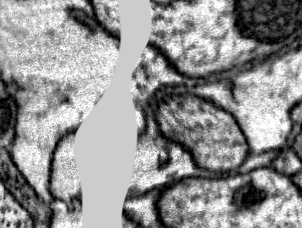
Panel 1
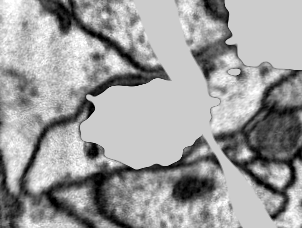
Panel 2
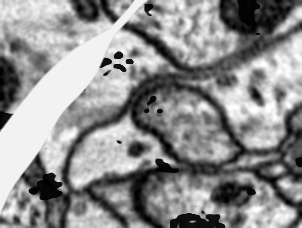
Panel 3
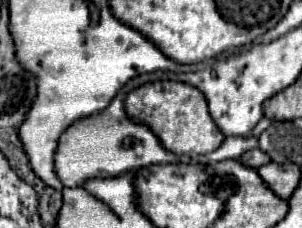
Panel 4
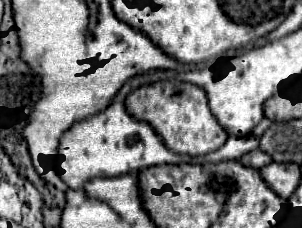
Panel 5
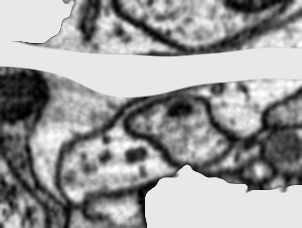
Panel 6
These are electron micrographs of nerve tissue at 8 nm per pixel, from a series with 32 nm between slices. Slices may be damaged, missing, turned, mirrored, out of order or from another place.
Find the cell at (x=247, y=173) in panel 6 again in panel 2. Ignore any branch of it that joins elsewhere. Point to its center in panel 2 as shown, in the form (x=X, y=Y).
(x=241, y=153)

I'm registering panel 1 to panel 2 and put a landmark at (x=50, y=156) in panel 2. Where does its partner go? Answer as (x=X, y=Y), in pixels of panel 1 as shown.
(x=66, y=166)

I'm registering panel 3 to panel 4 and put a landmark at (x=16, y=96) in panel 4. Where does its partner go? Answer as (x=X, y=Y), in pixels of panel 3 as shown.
(x=0, y=86)

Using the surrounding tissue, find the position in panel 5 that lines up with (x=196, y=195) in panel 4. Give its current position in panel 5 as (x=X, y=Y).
(x=196, y=195)

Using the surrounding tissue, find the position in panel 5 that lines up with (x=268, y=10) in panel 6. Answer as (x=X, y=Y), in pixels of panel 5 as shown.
(x=268, y=26)

